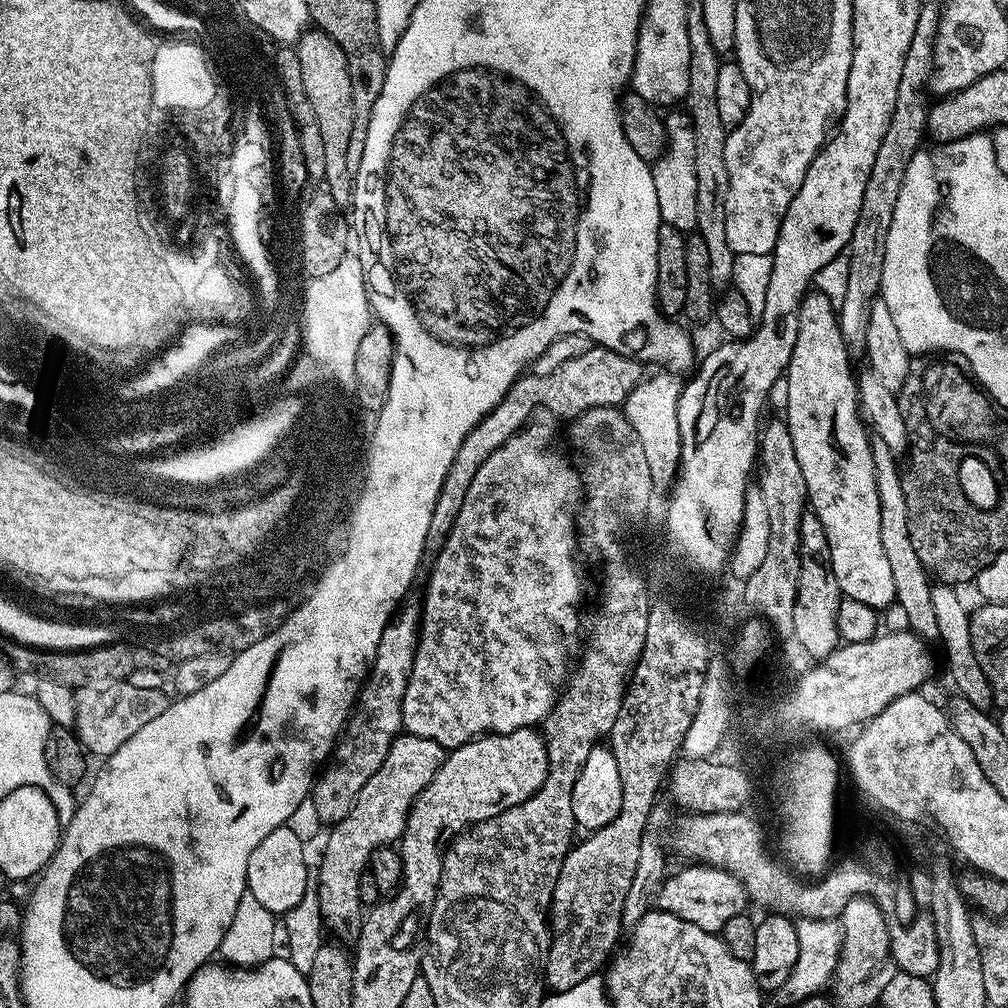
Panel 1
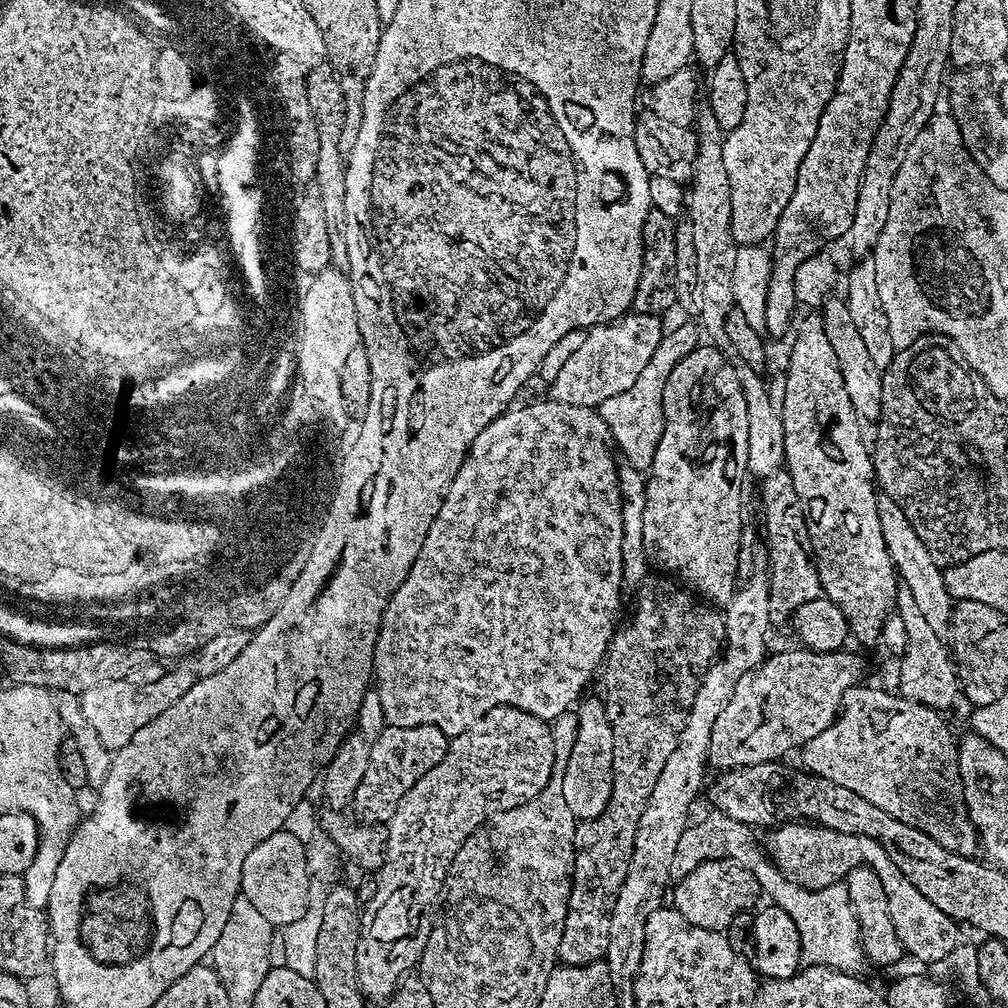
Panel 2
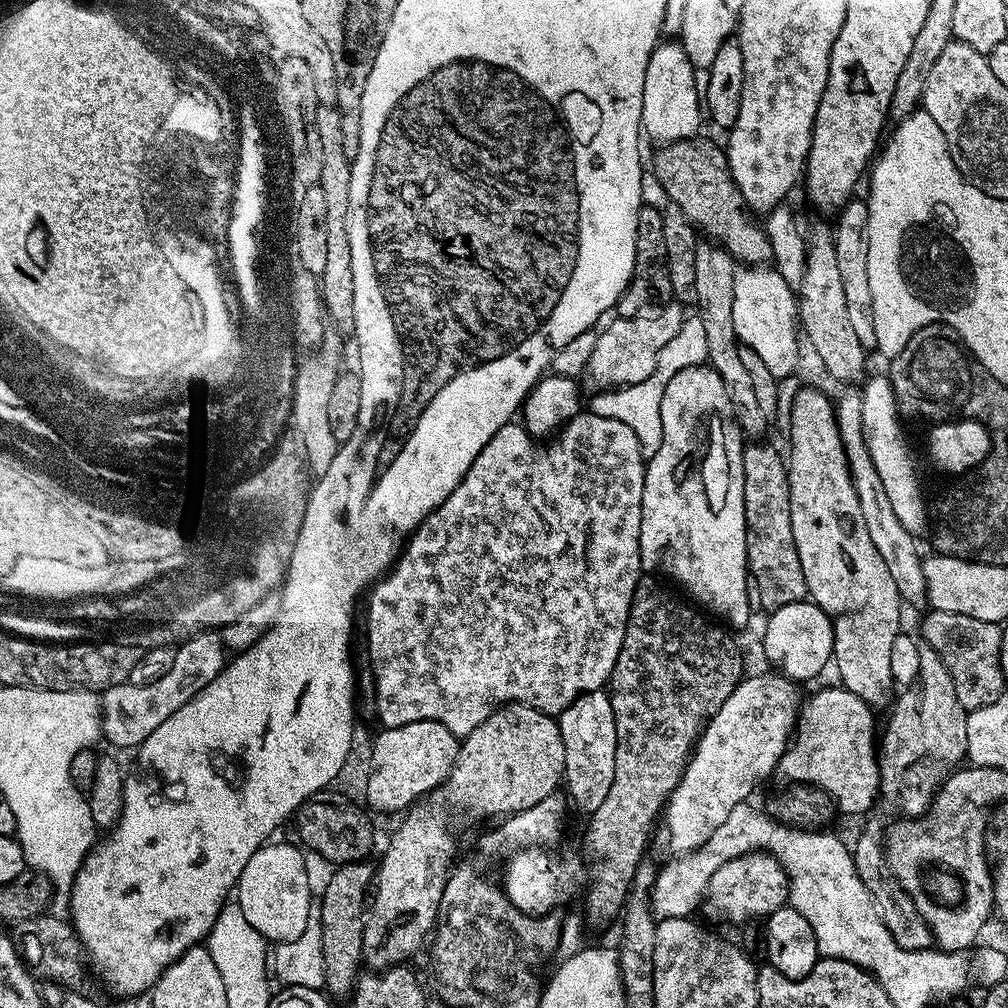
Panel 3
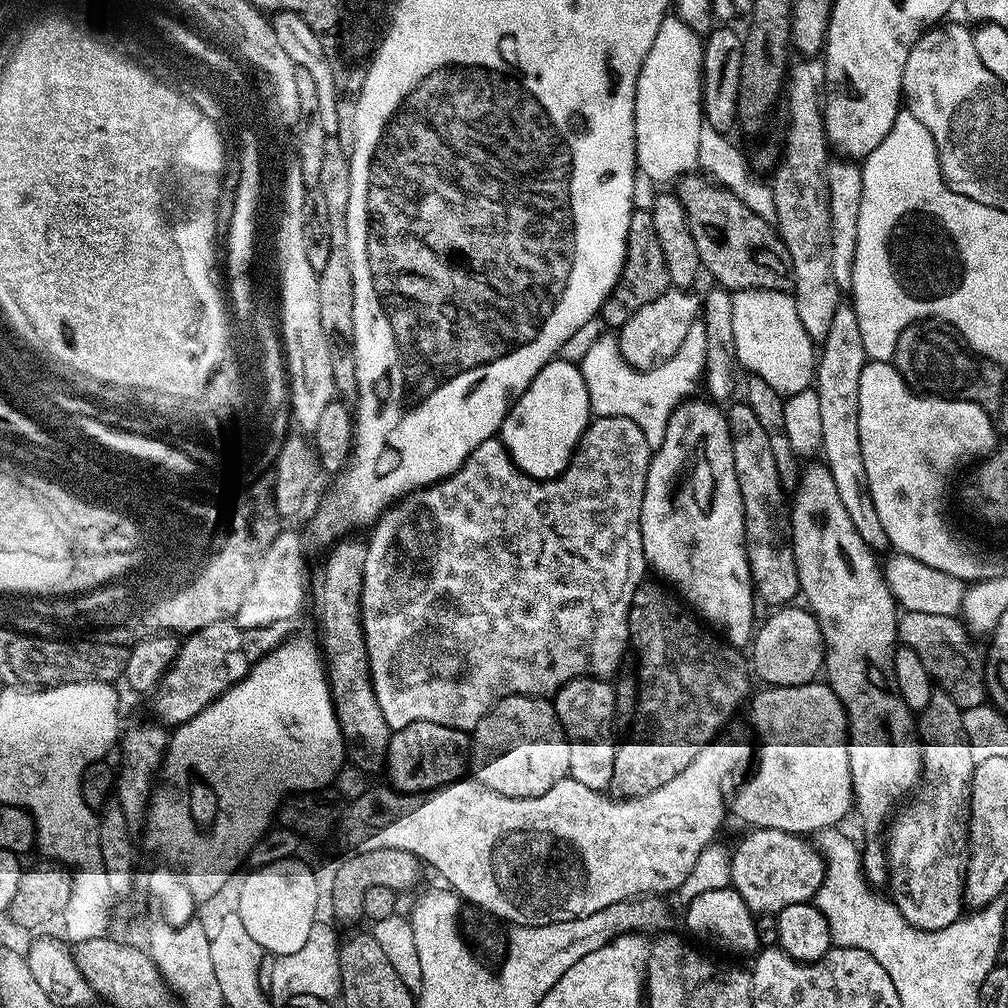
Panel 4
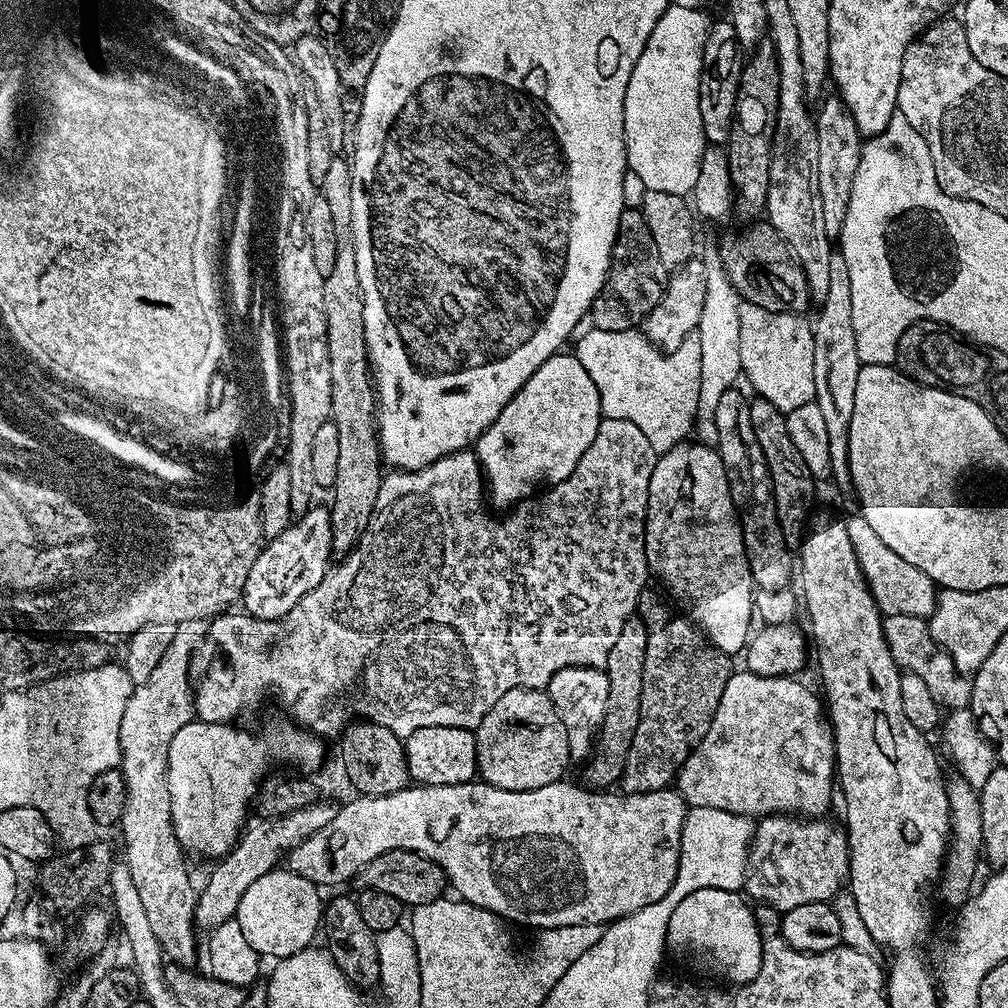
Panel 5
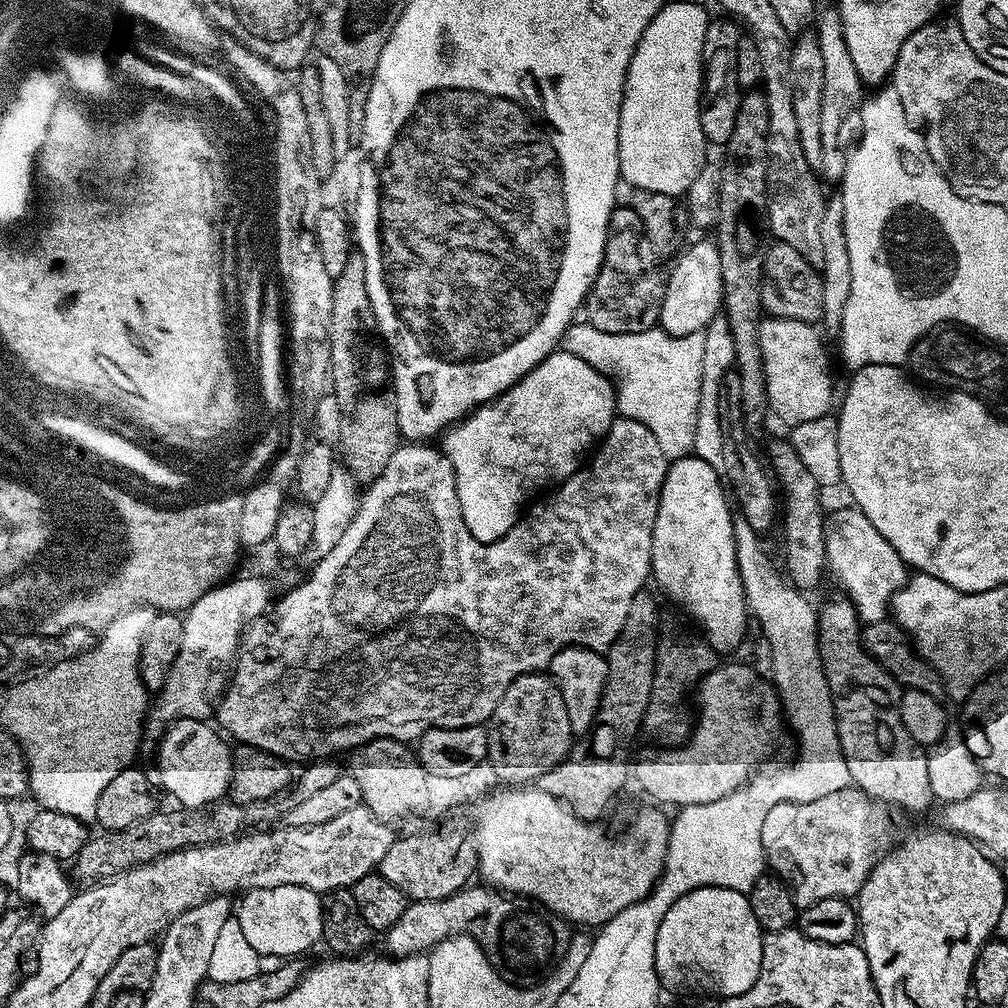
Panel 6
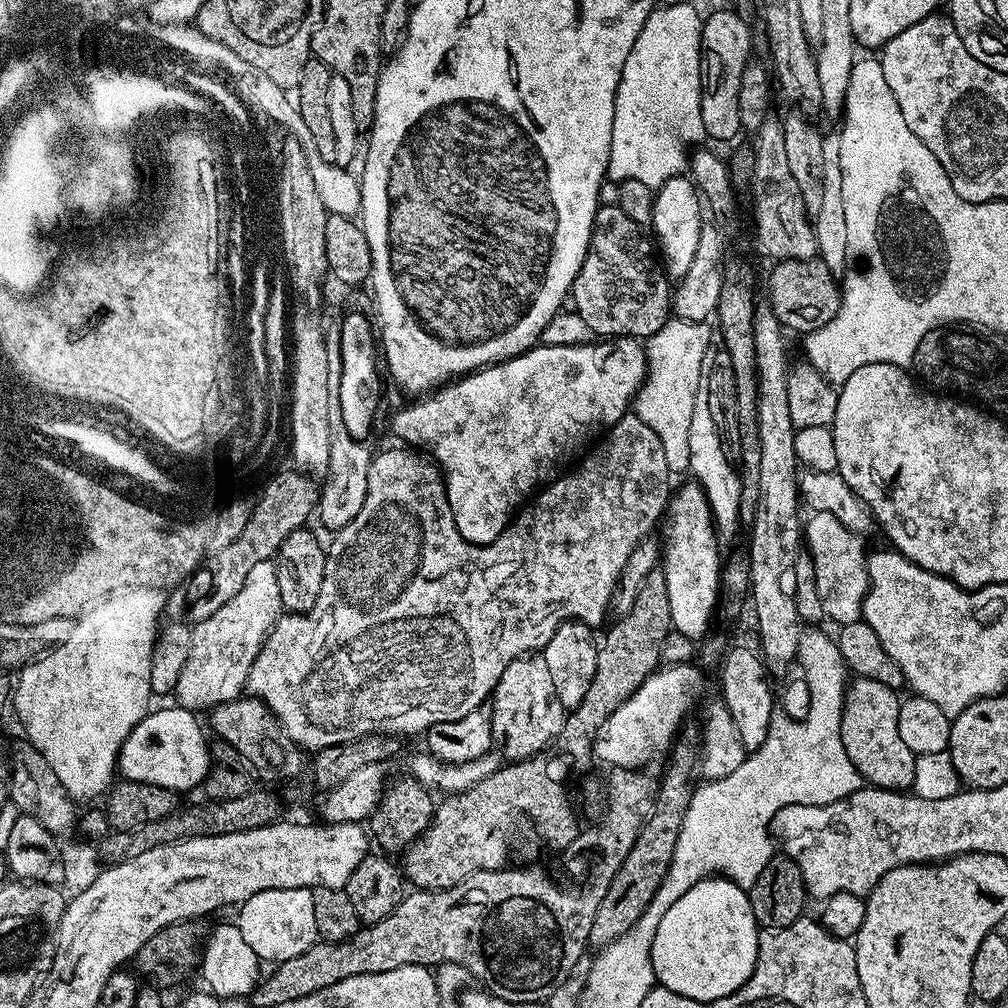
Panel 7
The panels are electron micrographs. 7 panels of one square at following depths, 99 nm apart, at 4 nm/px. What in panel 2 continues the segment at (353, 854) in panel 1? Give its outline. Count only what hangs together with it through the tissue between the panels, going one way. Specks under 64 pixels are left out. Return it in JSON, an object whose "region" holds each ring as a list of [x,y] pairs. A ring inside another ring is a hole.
{"region":[[[385,726],[374,742],[374,750],[370,750],[370,766],[366,766],[358,794],[352,799],[355,815],[365,824],[382,824],[391,820],[406,790],[410,790],[426,770],[434,770],[434,766],[442,762],[449,739],[438,726]]]}

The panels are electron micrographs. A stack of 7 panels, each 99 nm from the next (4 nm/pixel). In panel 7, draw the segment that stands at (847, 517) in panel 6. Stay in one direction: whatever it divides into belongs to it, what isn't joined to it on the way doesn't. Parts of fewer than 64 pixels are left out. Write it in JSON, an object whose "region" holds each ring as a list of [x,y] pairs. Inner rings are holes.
{"region":[[[812,512],[807,517],[802,528],[802,536],[806,541],[806,552],[811,556],[814,572],[817,574],[818,594],[821,595],[822,606],[829,621],[833,620],[836,626],[853,624],[864,614],[864,596],[868,592],[868,556],[864,552],[865,537],[859,532],[850,530],[829,512]]]}

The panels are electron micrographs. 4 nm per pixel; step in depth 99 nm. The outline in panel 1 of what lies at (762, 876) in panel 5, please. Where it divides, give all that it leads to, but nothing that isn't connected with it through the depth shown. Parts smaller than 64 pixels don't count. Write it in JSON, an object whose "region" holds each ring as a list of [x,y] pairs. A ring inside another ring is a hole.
{"region":[[[684,866],[681,872],[676,872],[673,876],[672,873],[665,875],[656,894],[655,907],[659,911],[674,914],[698,926],[698,930],[717,934],[723,933],[726,922],[743,913],[750,904],[748,893],[744,891],[740,879],[721,868],[707,866]]]}

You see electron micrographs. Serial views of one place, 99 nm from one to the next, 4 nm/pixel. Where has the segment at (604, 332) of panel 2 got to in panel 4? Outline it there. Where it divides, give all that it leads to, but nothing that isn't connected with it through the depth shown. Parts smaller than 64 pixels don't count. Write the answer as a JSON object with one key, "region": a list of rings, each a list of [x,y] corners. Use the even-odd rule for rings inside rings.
{"region":[[[669,290],[662,293],[654,302],[642,306],[626,321],[618,330],[618,343],[620,353],[626,363],[631,368],[654,368],[658,364],[664,363],[672,357],[682,346],[686,339],[686,333],[690,331],[690,326],[701,315],[702,304],[692,290]]]}

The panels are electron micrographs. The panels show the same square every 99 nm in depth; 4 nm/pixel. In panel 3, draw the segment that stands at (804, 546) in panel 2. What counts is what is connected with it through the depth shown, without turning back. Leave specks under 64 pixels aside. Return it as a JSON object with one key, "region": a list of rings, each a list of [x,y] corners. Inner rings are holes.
{"region":[[[752,442],[744,449],[742,474],[744,475],[744,513],[746,514],[746,558],[748,574],[754,585],[754,600],[771,614],[782,606],[798,603],[808,596],[806,578],[802,574],[802,562],[798,562],[798,550],[794,546],[794,530],[790,522],[790,490],[788,489],[788,465],[768,444]]]}

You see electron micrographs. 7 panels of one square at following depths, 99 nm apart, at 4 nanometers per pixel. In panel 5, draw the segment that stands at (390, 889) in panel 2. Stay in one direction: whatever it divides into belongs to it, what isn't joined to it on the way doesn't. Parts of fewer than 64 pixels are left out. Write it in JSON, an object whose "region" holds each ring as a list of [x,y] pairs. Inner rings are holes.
{"region":[[[515,688],[494,706],[482,718],[482,722],[475,728],[476,734],[476,767],[478,776],[483,783],[493,784],[502,790],[514,790],[525,792],[526,790],[538,790],[542,786],[550,786],[553,782],[565,775],[570,757],[568,755],[568,743],[566,742],[566,726],[562,726],[562,718],[554,710],[554,702],[548,697],[547,691],[539,688]]]}

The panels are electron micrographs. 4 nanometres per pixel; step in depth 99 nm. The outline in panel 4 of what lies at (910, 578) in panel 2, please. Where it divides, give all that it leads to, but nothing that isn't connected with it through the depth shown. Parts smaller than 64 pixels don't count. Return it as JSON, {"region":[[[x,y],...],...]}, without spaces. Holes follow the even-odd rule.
{"region":[[[842,302],[834,310],[830,330],[819,345],[814,373],[814,389],[822,420],[822,460],[828,465],[830,478],[834,478],[834,487],[842,497],[842,506],[846,506],[846,514],[850,514],[850,522],[854,522],[854,530],[862,534],[869,548],[881,550],[887,549],[889,542],[886,530],[882,530],[878,510],[874,510],[874,498],[870,498],[866,466],[862,466],[862,441],[858,439],[858,378],[862,378],[865,362],[862,330],[858,330],[856,310],[851,303]]]}

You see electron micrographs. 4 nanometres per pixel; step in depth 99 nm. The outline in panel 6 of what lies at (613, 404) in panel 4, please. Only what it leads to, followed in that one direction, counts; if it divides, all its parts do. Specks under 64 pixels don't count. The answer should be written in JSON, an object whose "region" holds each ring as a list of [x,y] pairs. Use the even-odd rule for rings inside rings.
{"region":[[[569,324],[562,337],[563,351],[586,361],[612,381],[616,390],[616,410],[623,419],[642,422],[658,438],[658,446],[668,461],[680,460],[693,451],[698,423],[699,391],[702,385],[703,332],[671,336],[657,326],[634,334],[606,334],[593,324]]]}

